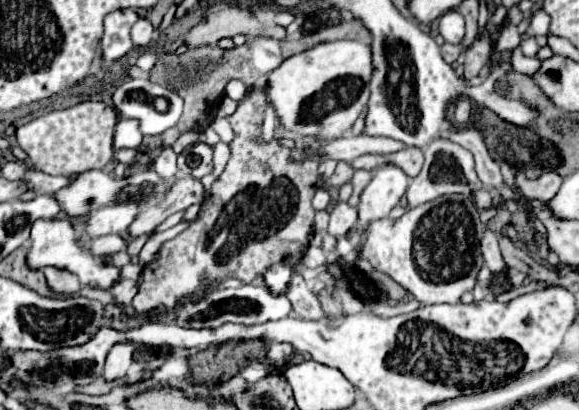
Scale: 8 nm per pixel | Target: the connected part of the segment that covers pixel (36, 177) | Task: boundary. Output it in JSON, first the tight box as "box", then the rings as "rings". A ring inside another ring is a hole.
{"box":[24,169,70,193],"rings":[[[26,169],[24,181],[26,181],[26,185],[28,185],[34,193],[56,193],[56,191],[62,189],[70,179],[68,179],[68,177],[54,177],[54,175],[36,171],[36,169]]]}

